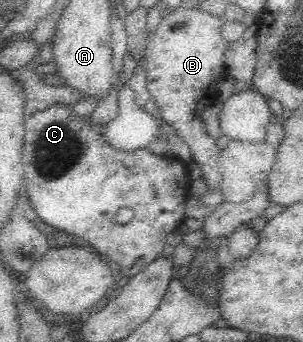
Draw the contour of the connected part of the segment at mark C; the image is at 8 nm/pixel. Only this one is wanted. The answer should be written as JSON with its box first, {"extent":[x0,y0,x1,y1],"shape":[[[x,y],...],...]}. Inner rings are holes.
{"extent":[22,104,186,278],"shape":[[[54,104],[29,114],[24,120],[22,162],[27,206],[31,206],[45,225],[61,233],[83,238],[97,252],[107,254],[113,262],[119,264],[121,276],[132,278],[158,257],[169,233],[176,231],[186,217],[185,192],[181,192],[183,184],[180,180],[183,167],[153,154],[150,148],[126,152],[108,146],[99,135],[103,125],[87,125],[87,117],[73,115],[70,107]],[[124,206],[133,209],[135,216],[127,224],[118,224],[116,213]]]}

